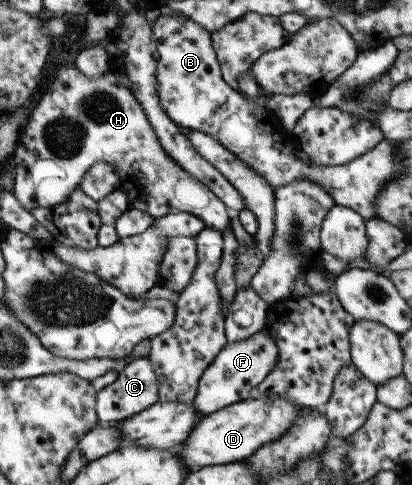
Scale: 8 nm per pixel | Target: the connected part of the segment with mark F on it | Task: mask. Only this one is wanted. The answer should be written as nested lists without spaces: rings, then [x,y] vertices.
[[[264,329],[252,334],[248,340],[227,342],[198,380],[192,406],[201,416],[210,415],[237,401],[251,398],[258,384],[264,380],[264,376],[274,368],[276,356],[278,352],[274,340],[268,336],[268,332],[264,332]]]

